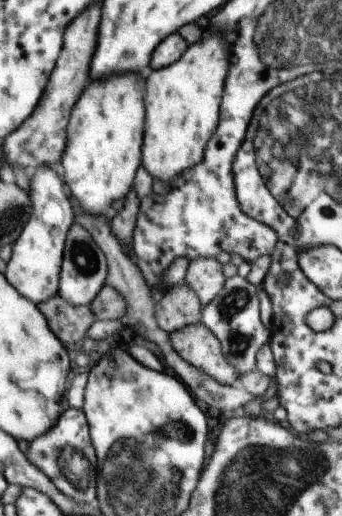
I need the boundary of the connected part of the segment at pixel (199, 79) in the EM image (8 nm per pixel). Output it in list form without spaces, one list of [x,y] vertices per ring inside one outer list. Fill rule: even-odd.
[[[211,26],[205,30],[203,38],[189,46],[179,62],[147,74],[142,165],[153,178],[165,182],[202,162],[205,147],[219,122],[230,48],[217,30]]]

